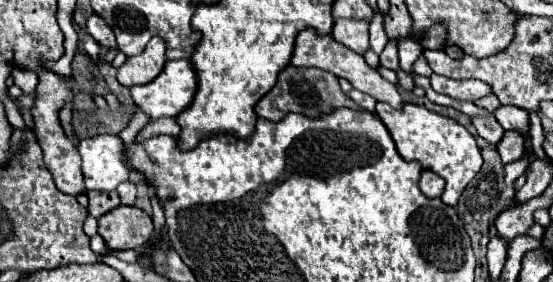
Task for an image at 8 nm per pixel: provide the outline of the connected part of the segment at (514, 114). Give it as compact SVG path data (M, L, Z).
M499 106L493 116L497 118L497 122L505 128L505 130L519 130L523 132L523 136L527 138L527 144L525 148L531 148L531 142L529 142L529 112L517 108L517 106Z

